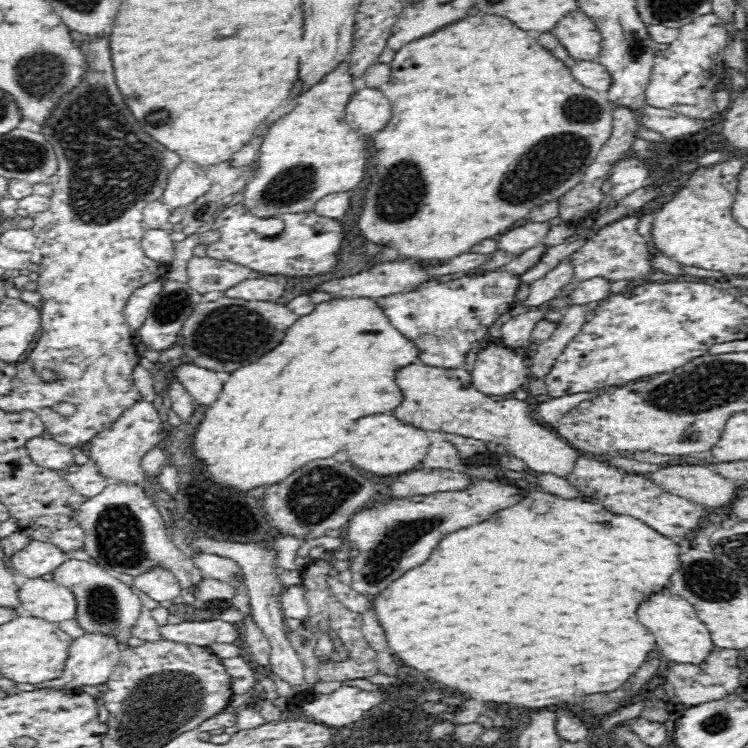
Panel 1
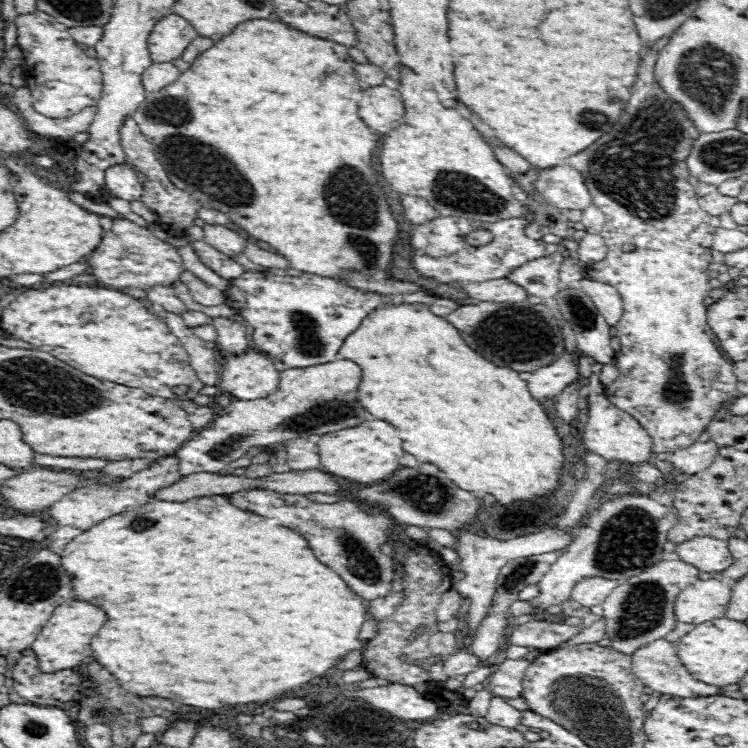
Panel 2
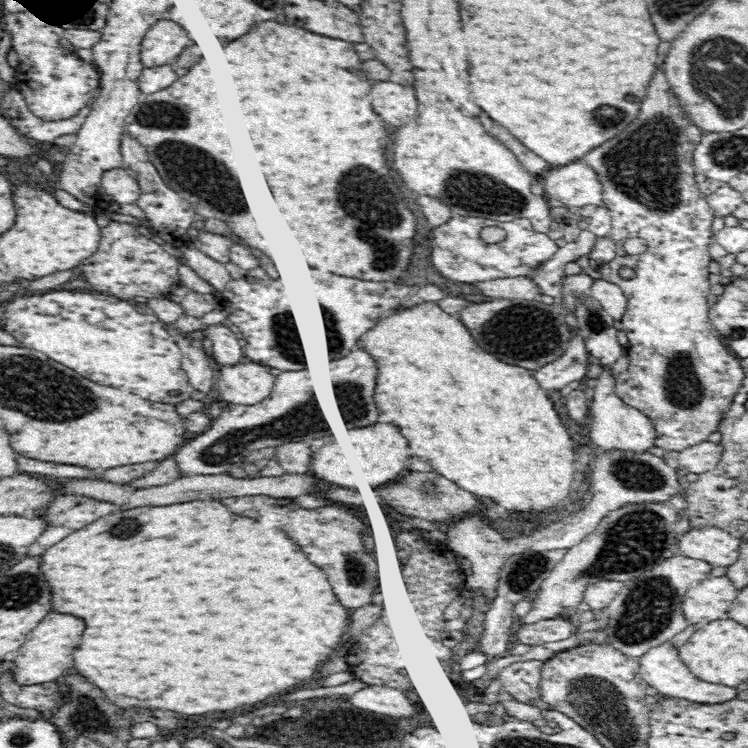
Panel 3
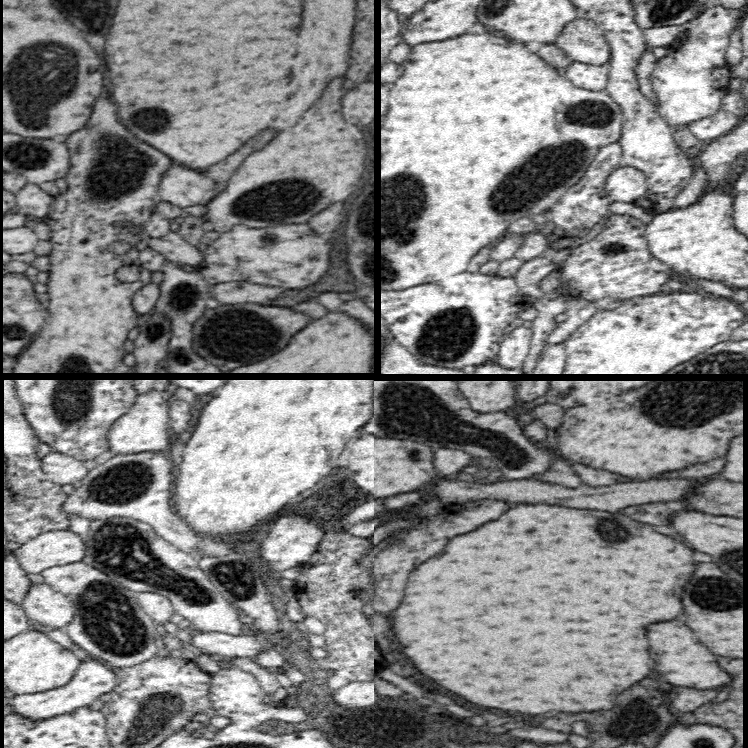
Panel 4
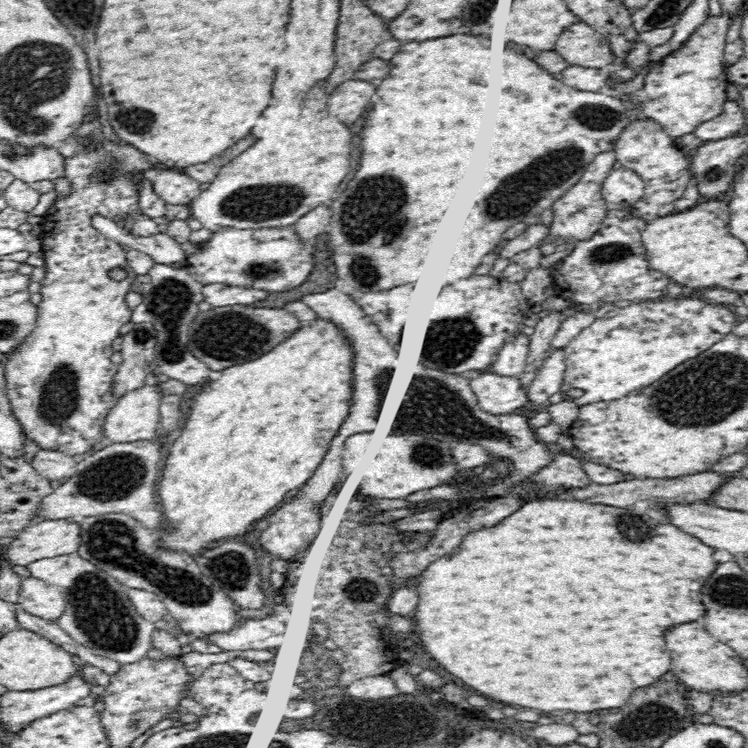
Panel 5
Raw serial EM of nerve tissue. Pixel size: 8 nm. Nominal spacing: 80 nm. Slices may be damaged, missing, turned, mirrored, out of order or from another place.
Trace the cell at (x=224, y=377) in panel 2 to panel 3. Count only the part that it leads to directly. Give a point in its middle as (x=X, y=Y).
(x=247, y=383)

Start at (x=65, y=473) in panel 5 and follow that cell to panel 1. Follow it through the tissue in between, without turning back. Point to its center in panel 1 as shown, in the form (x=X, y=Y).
(x=48, y=453)

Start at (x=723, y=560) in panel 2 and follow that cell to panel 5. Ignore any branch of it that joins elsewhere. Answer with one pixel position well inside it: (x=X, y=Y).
(x=49, y=539)

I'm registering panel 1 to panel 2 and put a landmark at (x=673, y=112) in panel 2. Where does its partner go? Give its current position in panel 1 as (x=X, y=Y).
(x=74, y=112)

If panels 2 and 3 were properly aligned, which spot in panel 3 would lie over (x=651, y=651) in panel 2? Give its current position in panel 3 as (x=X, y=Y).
(x=656, y=649)

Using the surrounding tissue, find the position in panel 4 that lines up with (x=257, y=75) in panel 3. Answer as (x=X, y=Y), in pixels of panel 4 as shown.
(x=504, y=78)

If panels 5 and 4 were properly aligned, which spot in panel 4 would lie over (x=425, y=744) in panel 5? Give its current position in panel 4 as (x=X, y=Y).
(x=408, y=746)

